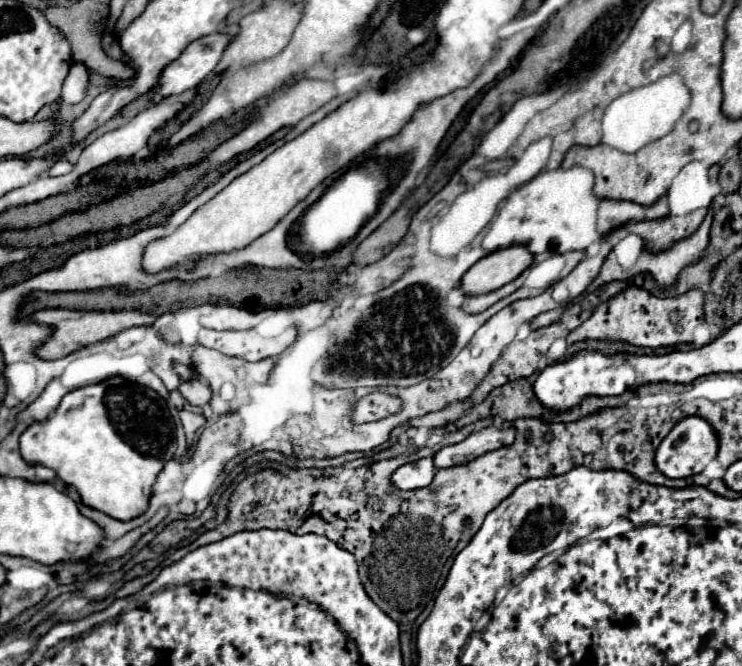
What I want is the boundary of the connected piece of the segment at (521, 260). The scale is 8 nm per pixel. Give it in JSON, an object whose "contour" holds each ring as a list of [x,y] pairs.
{"contour":[[[509,246],[495,250],[475,262],[463,276],[461,288],[469,296],[485,294],[515,280],[533,264],[533,254],[525,246]]]}

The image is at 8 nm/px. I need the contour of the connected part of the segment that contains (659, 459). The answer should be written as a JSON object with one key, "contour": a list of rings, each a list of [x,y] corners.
{"contour":[[[687,416],[663,438],[655,452],[655,466],[667,478],[689,478],[699,474],[717,456],[717,436],[707,420],[699,416]]]}

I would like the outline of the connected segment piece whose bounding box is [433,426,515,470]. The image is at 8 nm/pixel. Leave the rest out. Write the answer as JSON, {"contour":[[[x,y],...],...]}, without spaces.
{"contour":[[[495,426],[485,428],[481,432],[475,432],[471,436],[467,436],[463,442],[459,444],[451,444],[445,446],[441,452],[435,454],[433,464],[437,470],[441,468],[451,468],[451,466],[459,466],[459,464],[467,464],[491,450],[509,446],[515,440],[515,430],[499,430]]]}

